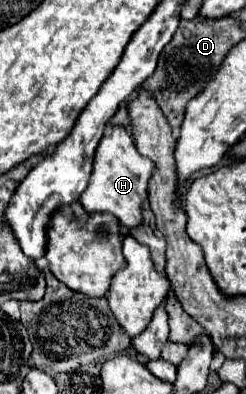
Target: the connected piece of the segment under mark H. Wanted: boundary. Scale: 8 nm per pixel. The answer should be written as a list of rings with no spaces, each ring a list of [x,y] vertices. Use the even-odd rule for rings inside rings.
[[[110,126],[102,136],[92,164],[92,174],[88,180],[86,190],[80,196],[80,204],[86,212],[110,212],[114,214],[122,226],[134,228],[142,222],[140,204],[148,198],[148,178],[152,176],[154,162],[144,158],[134,142],[132,136],[124,126]]]

